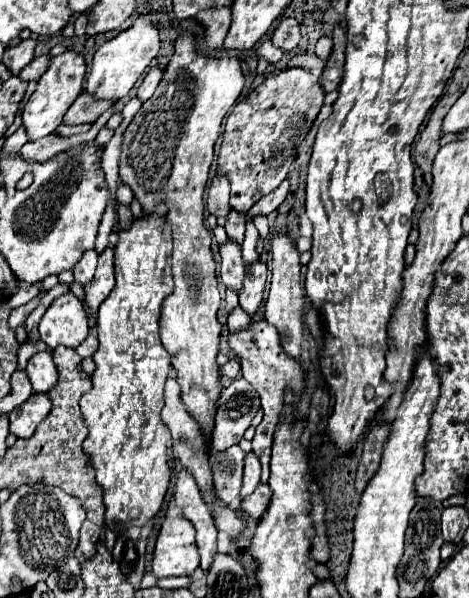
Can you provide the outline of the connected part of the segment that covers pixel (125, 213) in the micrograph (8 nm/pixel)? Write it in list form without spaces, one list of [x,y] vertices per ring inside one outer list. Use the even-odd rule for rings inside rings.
[[[118,204],[118,206],[118,228],[120,228],[120,230],[126,230],[126,228],[132,224],[133,216],[130,207],[126,207],[123,204]]]

